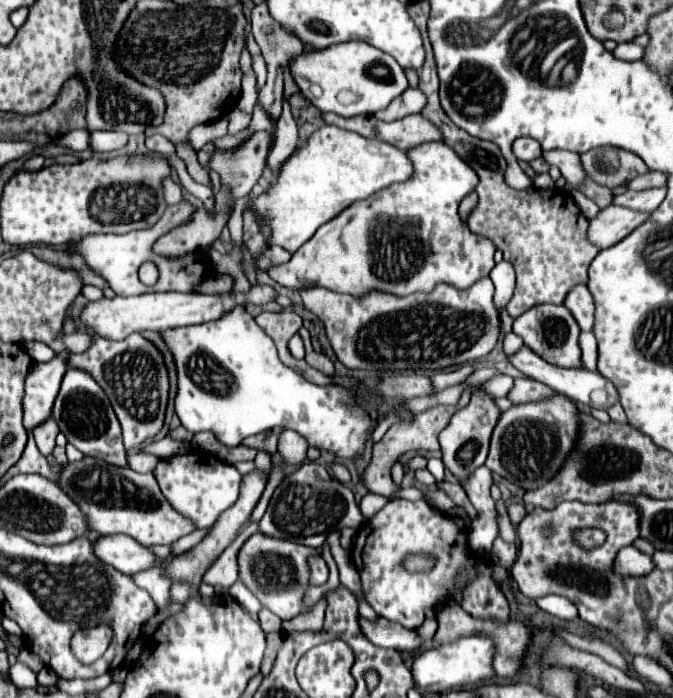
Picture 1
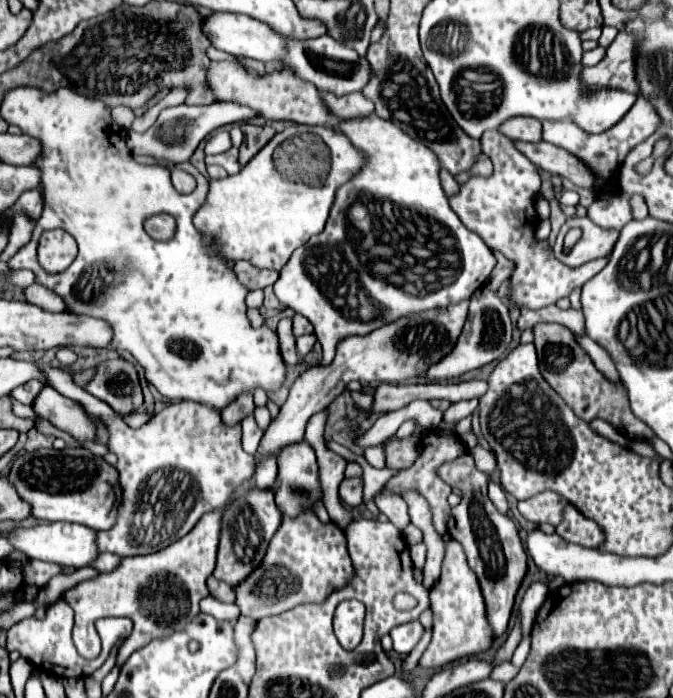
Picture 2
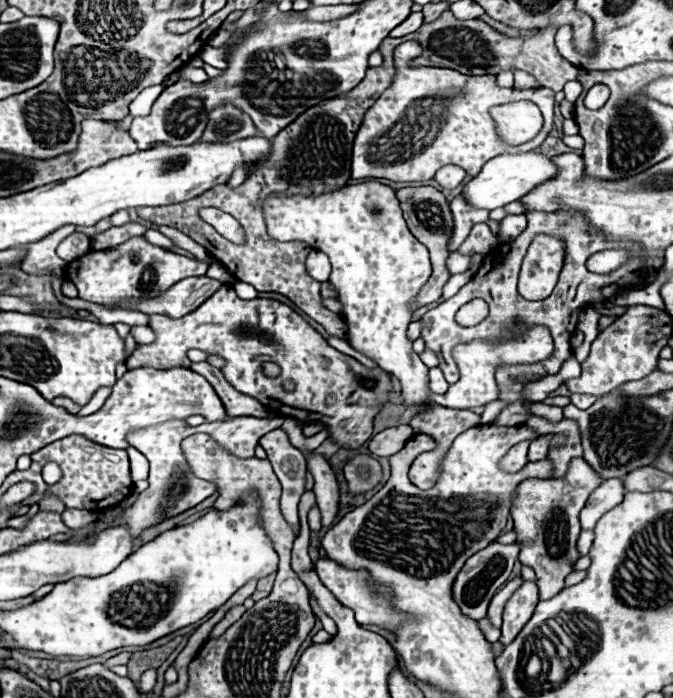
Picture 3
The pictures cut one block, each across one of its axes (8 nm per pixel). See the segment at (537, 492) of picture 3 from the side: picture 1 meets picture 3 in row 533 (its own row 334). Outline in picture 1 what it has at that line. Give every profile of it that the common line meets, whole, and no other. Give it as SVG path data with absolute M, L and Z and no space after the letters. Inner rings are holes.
M540 304L532 310L524 312L520 318L514 320L514 334L518 334L524 344L534 350L540 358L544 358L548 364L560 366L560 368L576 368L580 364L580 346L578 336L580 328L576 326L576 320L572 318L572 312L566 306L556 304Z

